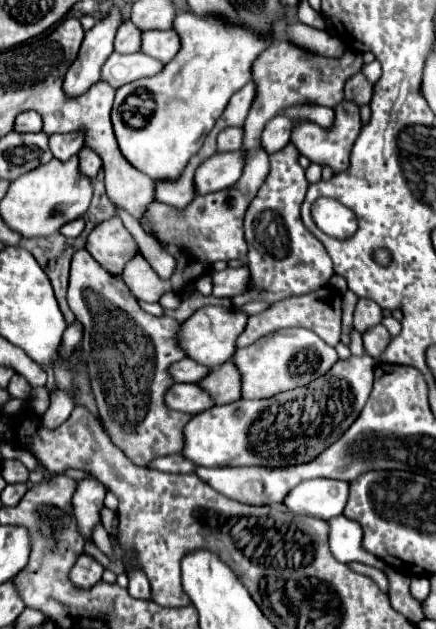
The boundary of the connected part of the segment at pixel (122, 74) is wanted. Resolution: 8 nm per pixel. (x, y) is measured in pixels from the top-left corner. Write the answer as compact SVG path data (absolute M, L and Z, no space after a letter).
M135 52L135 54L111 54L101 70L101 78L113 88L121 88L123 84L135 82L139 78L149 78L163 70L163 62L155 58Z

